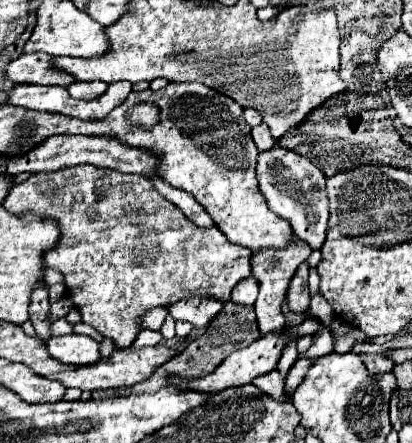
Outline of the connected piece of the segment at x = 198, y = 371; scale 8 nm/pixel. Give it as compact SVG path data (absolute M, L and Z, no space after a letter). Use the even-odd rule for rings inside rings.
M226 302L224 308L214 316L214 320L208 324L206 332L192 340L184 352L176 354L174 358L170 358L170 362L162 364L150 378L130 386L130 388L120 388L120 390L96 390L92 392L94 398L106 398L106 396L128 396L128 394L146 394L146 392L158 392L162 388L162 380L166 376L182 376L182 378L200 378L210 374L230 352L246 348L248 344L252 344L256 338L260 338L258 334L258 326L256 326L256 314L254 314L254 306L242 306L242 304L234 304L234 302Z

